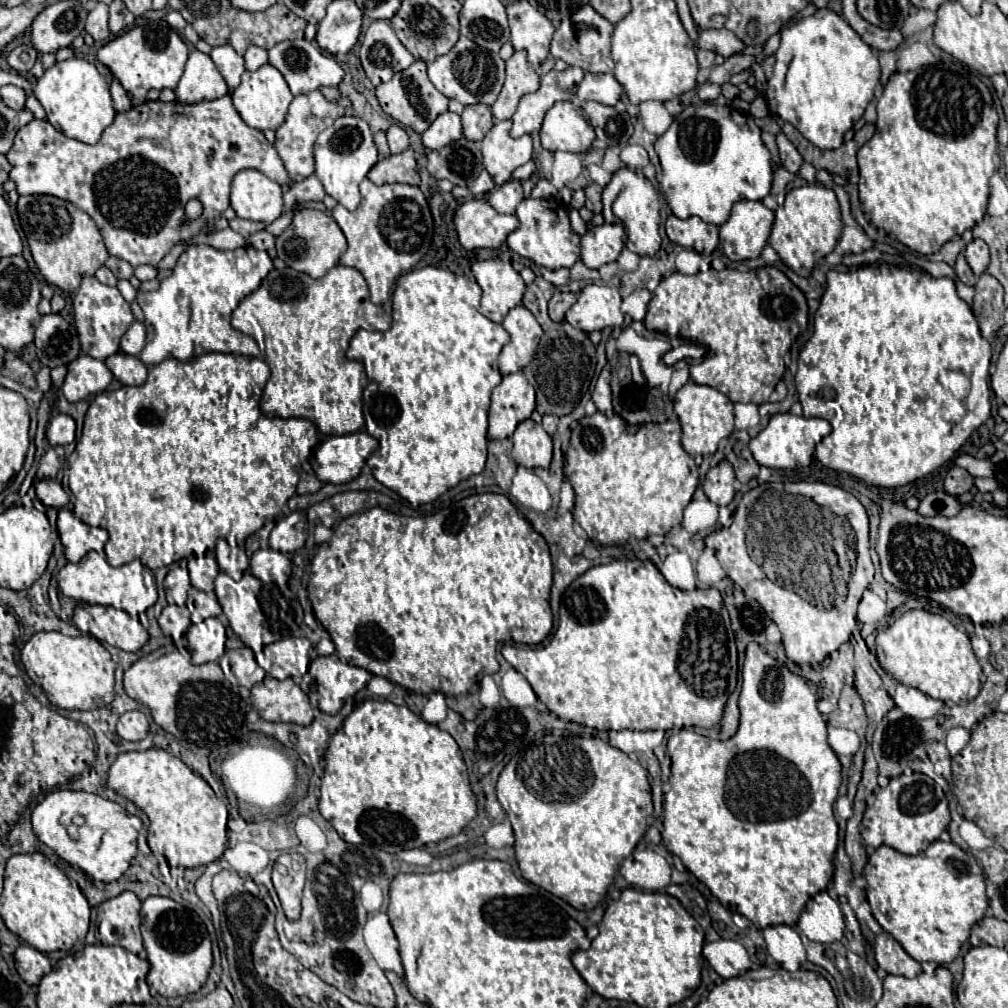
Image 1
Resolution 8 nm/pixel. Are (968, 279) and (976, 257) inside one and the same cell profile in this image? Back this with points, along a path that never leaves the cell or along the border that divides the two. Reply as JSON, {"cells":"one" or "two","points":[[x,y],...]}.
{"cells":"two","points":[[963,252],[965,254],[969,267],[973,270],[973,273],[978,278]]}

